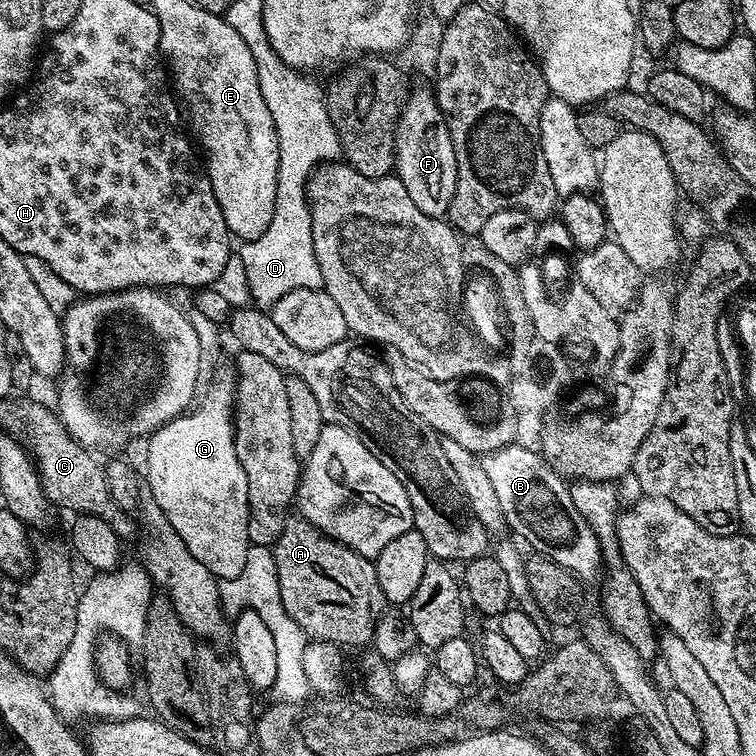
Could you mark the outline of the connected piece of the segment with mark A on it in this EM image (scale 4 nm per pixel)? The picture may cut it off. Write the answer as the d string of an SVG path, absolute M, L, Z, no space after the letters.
M299 514L289 515L286 526L282 526L278 542L271 545L271 550L274 566L278 570L278 590L282 594L282 604L286 606L286 614L298 622L305 637L328 640L331 644L341 646L371 645L378 618L386 610L386 601L382 586L378 586L376 565L369 557L358 554L345 544L339 544Z

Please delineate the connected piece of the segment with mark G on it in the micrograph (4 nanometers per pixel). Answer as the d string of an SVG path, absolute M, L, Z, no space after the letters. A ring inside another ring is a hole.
M231 379L216 380L212 384L212 389L205 394L204 401L193 412L188 410L176 416L170 422L162 425L161 428L157 428L146 440L146 443L148 443L148 480L146 476L146 486L152 491L154 502L158 502L158 506L162 506L162 514L166 514L166 518L170 518L170 526L174 526L174 530L178 530L182 542L186 542L186 550L190 550L190 554L194 554L194 558L198 558L198 562L202 562L202 566L206 566L206 570L210 570L210 574L214 574L220 580L229 580L238 574L242 574L242 570L246 566L246 554L250 547L248 542L248 487L246 486L246 470L242 470L242 466L236 457L234 438L232 437L233 427L233 381Z

